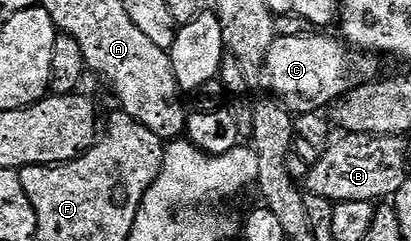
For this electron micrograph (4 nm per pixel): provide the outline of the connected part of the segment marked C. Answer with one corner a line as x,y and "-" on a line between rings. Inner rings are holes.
312,31
296,37
276,36
273,47
267,52
265,70
267,81
276,98
292,114
317,113
335,104
343,94
368,80
370,56
356,55
352,46
338,36
326,37
326,32

